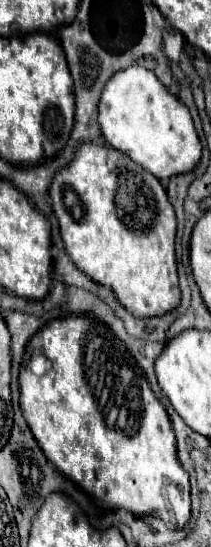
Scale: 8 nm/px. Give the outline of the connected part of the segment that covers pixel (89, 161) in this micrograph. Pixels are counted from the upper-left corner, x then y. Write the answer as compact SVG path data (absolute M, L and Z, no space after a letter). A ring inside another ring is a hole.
M78 142L74 158L68 166L60 168L48 188L52 210L60 224L60 236L66 254L78 270L88 274L98 284L110 286L118 300L128 308L128 312L150 318L162 316L178 306L180 288L176 274L176 214L168 202L166 190L160 180L144 170L140 164L132 162L126 154L116 152L112 146L98 146L92 142Z

